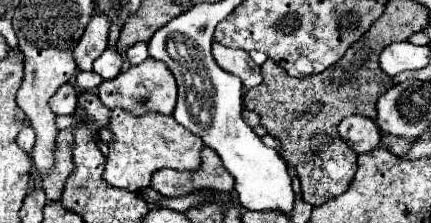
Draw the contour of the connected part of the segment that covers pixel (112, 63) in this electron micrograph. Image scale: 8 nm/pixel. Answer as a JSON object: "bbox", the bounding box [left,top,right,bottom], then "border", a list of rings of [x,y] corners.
{"bbox":[94,22,122,80],"border":[[[113,22],[110,26],[110,44],[104,50],[104,54],[100,56],[100,60],[94,62],[94,72],[100,74],[104,80],[112,80],[120,68],[122,68],[122,56],[116,52],[116,40],[120,34],[120,27]]]}

